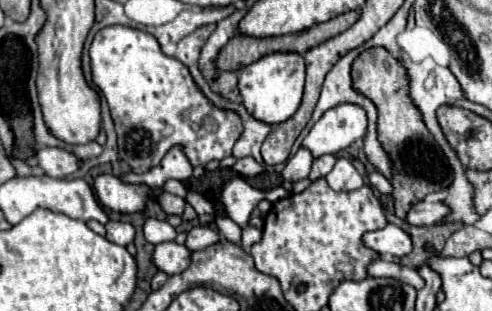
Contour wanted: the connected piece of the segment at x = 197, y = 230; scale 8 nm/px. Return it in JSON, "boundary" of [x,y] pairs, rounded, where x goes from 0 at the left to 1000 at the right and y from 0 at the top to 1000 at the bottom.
{"boundary":[[[407,720],[407,727],[394,727],[386,746],[382,746],[382,765],[378,765],[378,791],[394,810],[394,804],[407,804],[407,797],[419,797],[419,791],[431,791],[447,772],[447,746],[439,733],[431,733],[427,720]]]}

